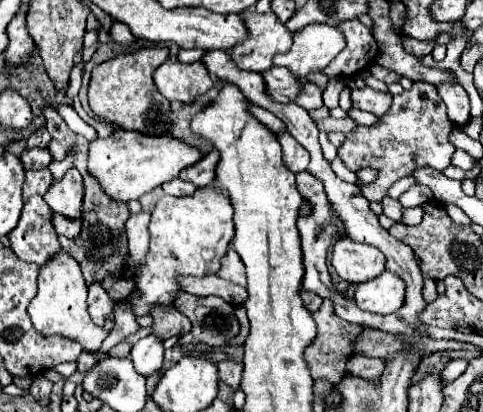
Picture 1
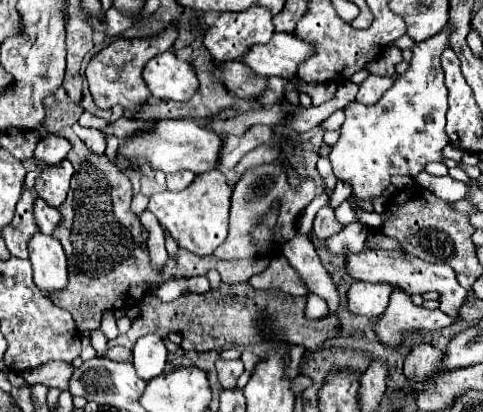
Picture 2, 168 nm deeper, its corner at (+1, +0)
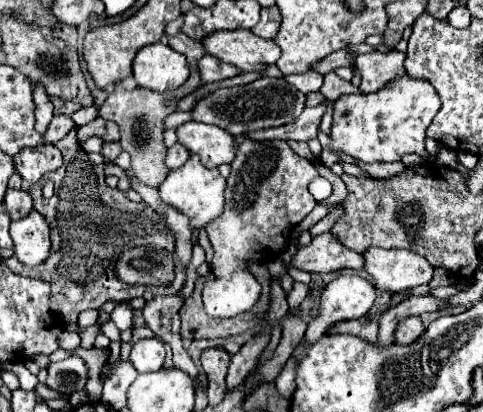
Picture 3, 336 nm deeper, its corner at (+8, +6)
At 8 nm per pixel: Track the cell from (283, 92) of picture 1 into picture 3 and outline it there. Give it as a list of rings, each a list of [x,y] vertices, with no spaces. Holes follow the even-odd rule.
[[[208,54],[198,62],[198,66],[200,66],[200,76],[204,82],[220,82],[240,74],[240,68],[232,68],[232,64],[220,64],[220,60]]]

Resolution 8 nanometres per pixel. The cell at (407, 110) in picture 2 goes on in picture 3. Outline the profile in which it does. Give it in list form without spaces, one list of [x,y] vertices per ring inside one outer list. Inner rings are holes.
[[[404,74],[392,80],[388,86],[374,94],[344,94],[334,104],[334,124],[330,128],[330,150],[322,150],[322,162],[332,168],[334,164],[344,164],[342,154],[352,156],[362,162],[398,162],[406,154],[420,154],[426,156],[424,140],[426,128],[430,126],[432,118],[440,110],[438,92],[428,84],[428,80],[414,80],[412,76]]]

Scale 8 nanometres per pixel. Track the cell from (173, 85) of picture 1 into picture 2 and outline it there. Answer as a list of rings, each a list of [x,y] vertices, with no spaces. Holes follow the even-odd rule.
[[[163,52],[145,64],[143,80],[155,98],[187,102],[199,88],[199,80],[189,62],[175,58],[173,52]]]

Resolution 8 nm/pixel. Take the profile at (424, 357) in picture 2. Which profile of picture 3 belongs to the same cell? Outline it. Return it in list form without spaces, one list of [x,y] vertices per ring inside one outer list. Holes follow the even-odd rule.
[[[410,316],[410,318],[402,320],[402,322],[398,324],[398,328],[396,328],[396,334],[394,334],[396,344],[400,344],[400,346],[412,344],[414,340],[418,340],[418,336],[424,334],[424,330],[426,330],[426,328],[422,326],[420,318],[418,318],[418,316]]]

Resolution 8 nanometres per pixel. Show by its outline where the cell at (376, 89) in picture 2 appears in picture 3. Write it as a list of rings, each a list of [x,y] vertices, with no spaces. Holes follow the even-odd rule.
[[[390,50],[386,54],[382,52],[372,52],[372,54],[362,54],[356,60],[356,68],[362,76],[360,92],[376,92],[384,88],[390,80],[398,78],[404,74],[404,54]]]

